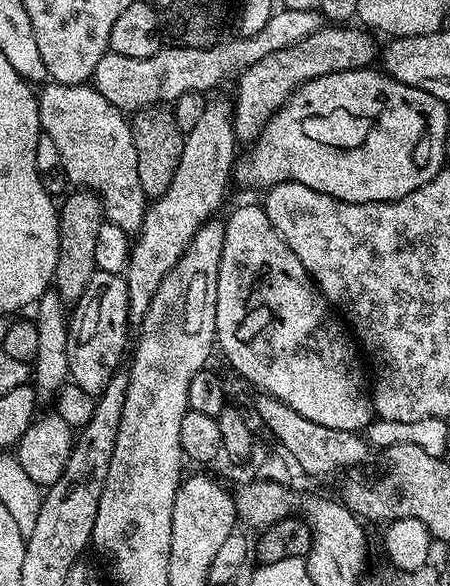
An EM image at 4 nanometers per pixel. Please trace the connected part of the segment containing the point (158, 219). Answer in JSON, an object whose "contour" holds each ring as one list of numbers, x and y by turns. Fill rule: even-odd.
{"contour":[[208,98,197,125,185,132,181,161,177,165,177,173,173,173,173,182,160,199,148,206,143,225,134,236,131,260,125,272,132,324,143,322,149,301,153,293,157,293,157,285,161,285,173,265,181,261,181,253,185,253,189,241,193,241,197,229,201,229,201,225,218,212,215,210,222,205,227,186,233,183,233,170,237,165,235,109,230,98,214,98]]}

